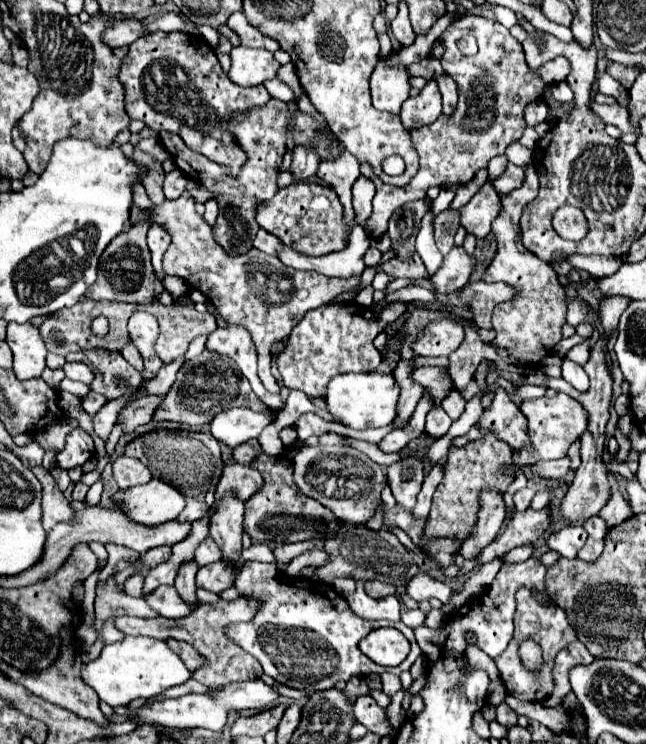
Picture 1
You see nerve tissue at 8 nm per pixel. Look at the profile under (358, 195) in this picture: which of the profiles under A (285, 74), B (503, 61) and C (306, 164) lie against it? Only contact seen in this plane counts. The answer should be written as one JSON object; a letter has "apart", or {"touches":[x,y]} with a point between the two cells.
{"A":"apart","B":{"touches":[373,197]},"C":"apart"}

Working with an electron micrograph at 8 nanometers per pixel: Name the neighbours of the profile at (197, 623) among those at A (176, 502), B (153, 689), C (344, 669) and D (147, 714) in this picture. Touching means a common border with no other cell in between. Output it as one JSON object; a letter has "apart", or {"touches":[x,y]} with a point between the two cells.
{"A":"apart","B":{"touches":[145,635]},"C":{"touches":[243,621]},"D":{"touches":[234,682]}}

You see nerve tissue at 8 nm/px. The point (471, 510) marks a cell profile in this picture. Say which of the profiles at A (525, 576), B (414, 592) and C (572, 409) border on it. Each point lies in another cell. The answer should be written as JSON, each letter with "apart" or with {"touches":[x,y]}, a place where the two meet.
{"A":"apart","B":"apart","C":{"touches":[510,467]}}

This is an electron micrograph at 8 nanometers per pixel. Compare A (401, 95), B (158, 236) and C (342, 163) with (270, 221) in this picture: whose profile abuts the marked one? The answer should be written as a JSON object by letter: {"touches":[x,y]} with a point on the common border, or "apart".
{"A":"apart","B":"apart","C":{"touches":[341,204]}}

